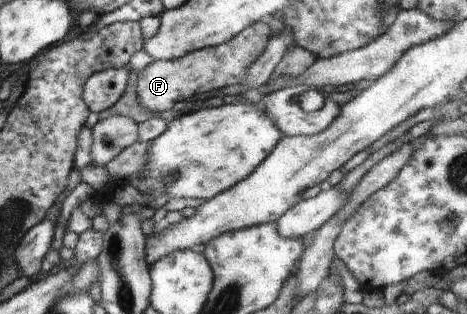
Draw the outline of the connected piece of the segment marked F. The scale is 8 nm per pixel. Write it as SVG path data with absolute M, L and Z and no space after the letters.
M259 21L250 24L249 28L219 46L192 50L177 60L154 60L138 75L137 96L140 104L152 112L164 112L173 109L176 102L190 100L198 94L206 94L225 86L239 84L246 68L266 50L271 35L269 26Z

